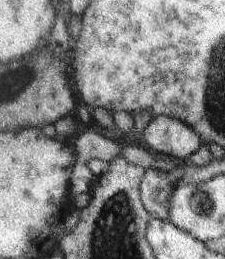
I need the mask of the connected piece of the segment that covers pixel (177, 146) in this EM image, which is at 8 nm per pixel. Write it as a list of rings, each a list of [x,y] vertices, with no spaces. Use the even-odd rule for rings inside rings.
[[[167,116],[152,117],[143,132],[146,148],[161,155],[171,155],[190,162],[203,142],[198,133],[185,122]]]

